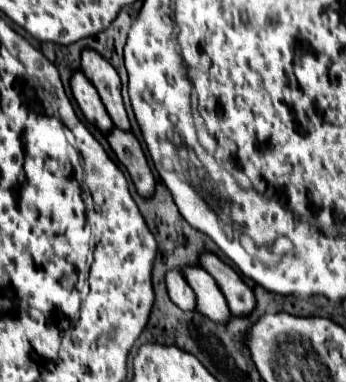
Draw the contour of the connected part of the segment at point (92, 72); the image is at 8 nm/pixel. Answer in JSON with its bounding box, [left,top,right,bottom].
[80,49,130,131]

